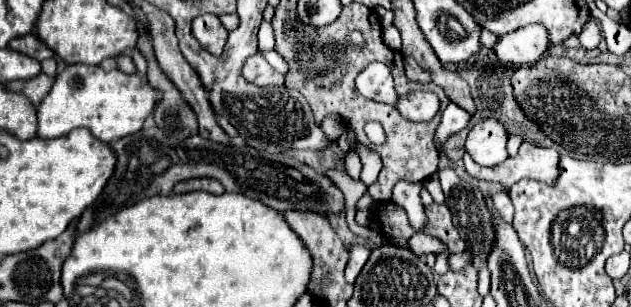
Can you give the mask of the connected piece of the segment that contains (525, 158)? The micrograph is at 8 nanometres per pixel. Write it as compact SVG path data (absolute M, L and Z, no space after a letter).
M527 141L519 147L517 157L509 157L497 167L481 167L471 159L469 153L463 155L463 163L471 177L501 183L505 187L515 185L519 179L535 179L555 185L559 177L559 153L555 149L537 147Z

